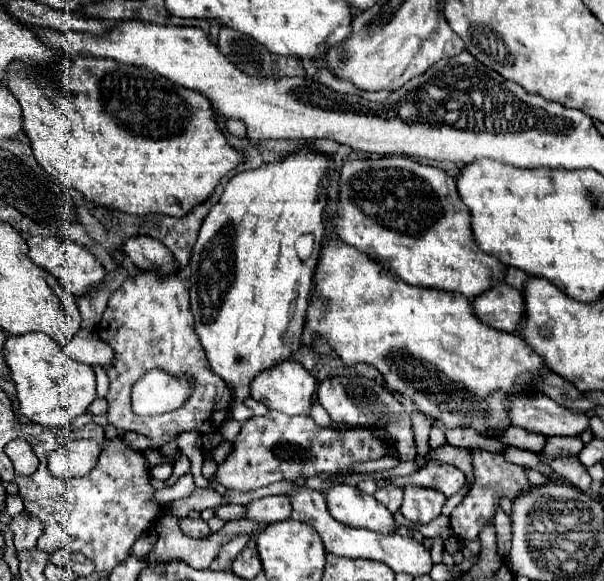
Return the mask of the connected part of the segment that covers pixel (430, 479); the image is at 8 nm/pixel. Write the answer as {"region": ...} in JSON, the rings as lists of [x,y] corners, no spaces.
{"region":[[[429,461],[423,469],[419,469],[417,473],[409,475],[409,477],[391,477],[391,479],[377,479],[377,487],[387,487],[387,485],[397,485],[397,487],[405,487],[405,485],[421,485],[421,487],[431,487],[431,489],[439,489],[445,497],[455,495],[463,483],[465,483],[465,475],[449,465],[449,463],[441,463],[441,461]]]}

